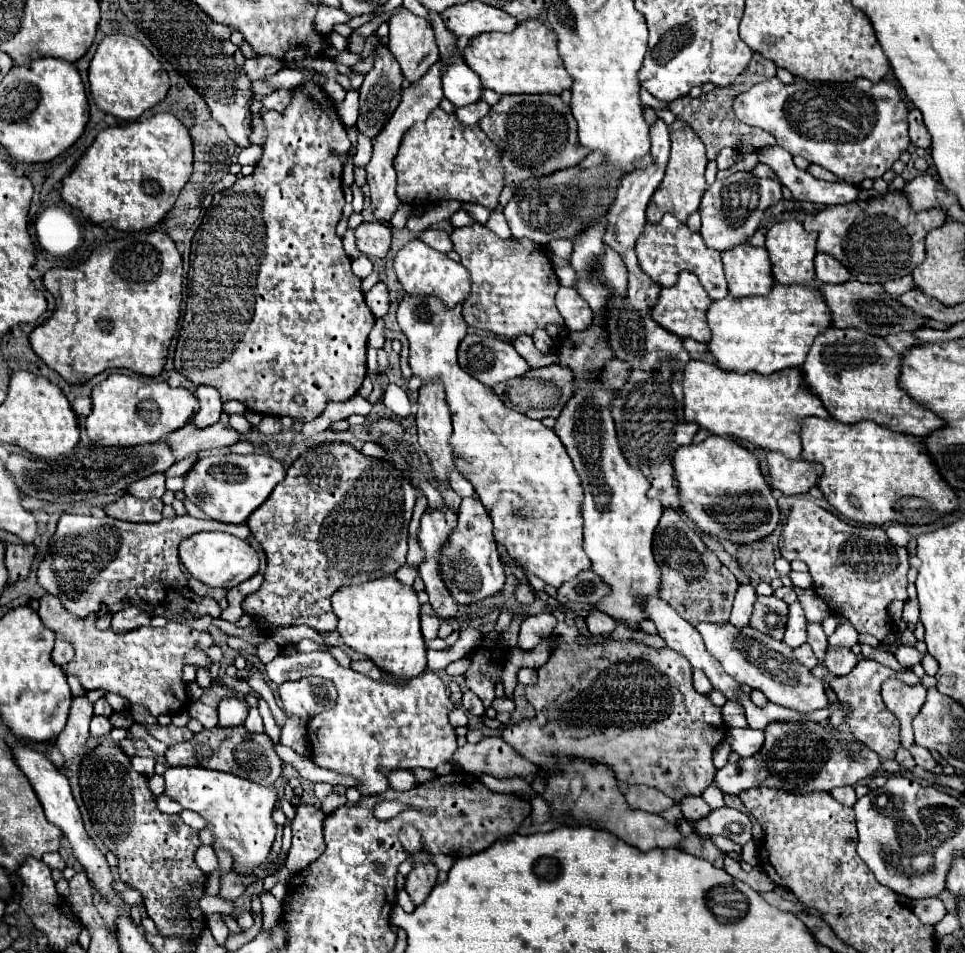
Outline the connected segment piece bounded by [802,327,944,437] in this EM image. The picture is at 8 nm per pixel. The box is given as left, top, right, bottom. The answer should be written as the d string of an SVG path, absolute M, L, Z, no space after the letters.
M830 327L826 333L816 337L806 363L802 365L802 373L830 415L840 423L852 425L870 419L890 431L928 437L932 431L940 429L944 421L916 403L900 387L900 365L902 353L894 351L882 337L874 337L858 329Z

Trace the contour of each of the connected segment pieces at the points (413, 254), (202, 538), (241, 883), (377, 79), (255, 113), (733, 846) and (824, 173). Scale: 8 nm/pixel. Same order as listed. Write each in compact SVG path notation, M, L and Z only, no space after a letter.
M418 239L408 241L398 251L398 255L394 257L394 271L398 275L398 281L404 289L404 293L412 295L412 297L434 295L434 297L442 299L442 303L446 307L456 307L462 301L466 301L466 297L470 295L470 273L460 263L448 259L444 253L430 249L426 243L418 241Z
M204 531L184 539L180 543L180 561L194 579L210 587L224 587L224 589L232 589L242 581L250 579L252 575L258 573L260 567L260 557L254 551L254 547L248 541L242 541L224 531Z
M230 871L230 873L226 873L226 875L222 877L220 897L226 897L226 899L236 901L236 899L246 891L246 887L252 885L252 883L256 883L256 881L260 881L258 875L252 875L252 877L238 877L238 875L234 875L234 873Z
M378 37L372 41L372 45L374 45L376 59L374 59L374 67L364 75L364 83L362 83L362 87L358 89L358 91L360 91L360 115L358 115L358 123L356 123L356 127L358 127L364 135L368 135L368 137L376 137L378 131L382 131L382 127L386 125L388 117L392 117L394 109L400 105L402 83L404 83L400 65L398 65L398 61L392 57L388 45L380 43Z
M254 100L250 110L252 113L252 134L250 134L250 141L256 145L262 145L266 139L264 122L261 115L262 103Z
M714 835L714 837L708 837L708 839L712 839L724 853L730 853L730 851L734 851L734 853L740 853L742 851L742 845L738 845L738 843L734 843L734 841L730 841L728 837L722 837L722 835Z
M810 165L810 167L808 167L808 171L810 171L810 173L812 173L816 179L824 179L824 181L832 181L832 183L842 181L838 175L830 173L828 169L824 169L824 167L820 167L820 165Z

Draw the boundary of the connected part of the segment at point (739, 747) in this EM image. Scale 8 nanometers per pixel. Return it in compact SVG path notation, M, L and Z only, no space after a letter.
M728 729L726 733L726 743L736 751L740 757L750 757L760 751L764 745L764 733L756 729Z

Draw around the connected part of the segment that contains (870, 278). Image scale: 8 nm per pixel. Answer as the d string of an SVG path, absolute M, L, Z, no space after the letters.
M902 191L880 197L832 205L806 217L804 229L818 233L818 251L838 259L860 283L886 283L910 275L926 257L924 237L934 227L946 223L944 209L914 211Z

